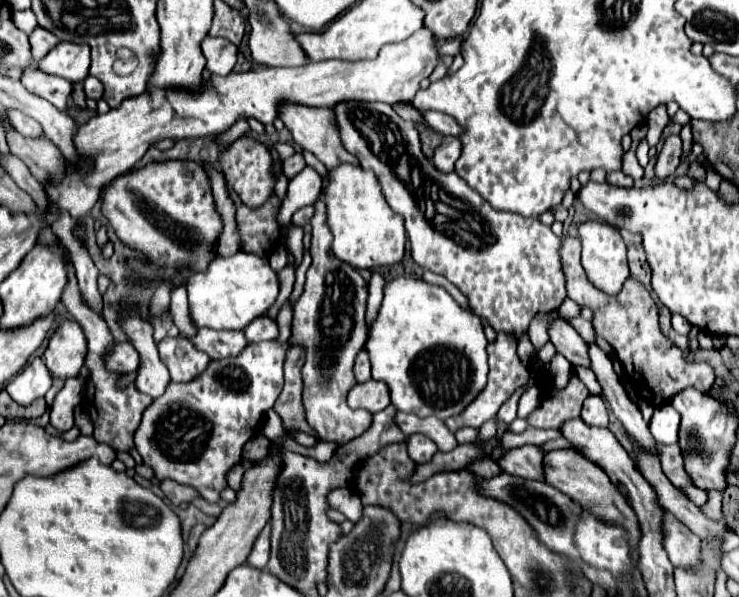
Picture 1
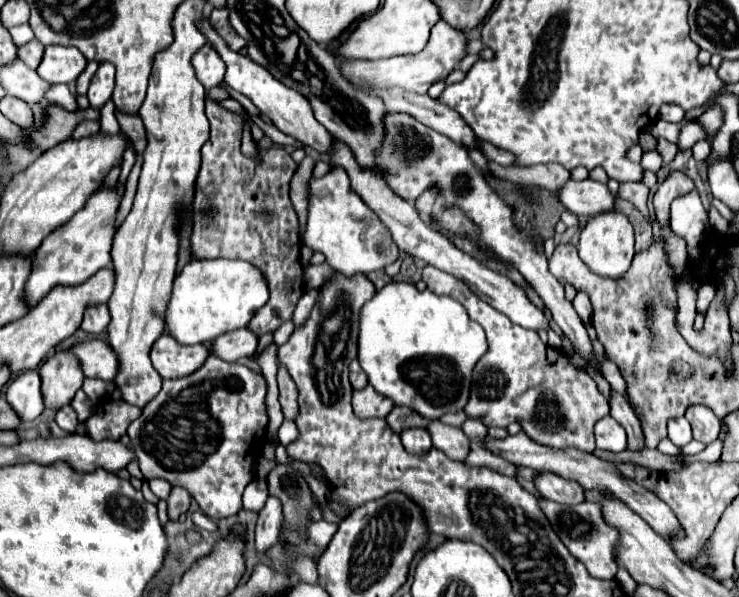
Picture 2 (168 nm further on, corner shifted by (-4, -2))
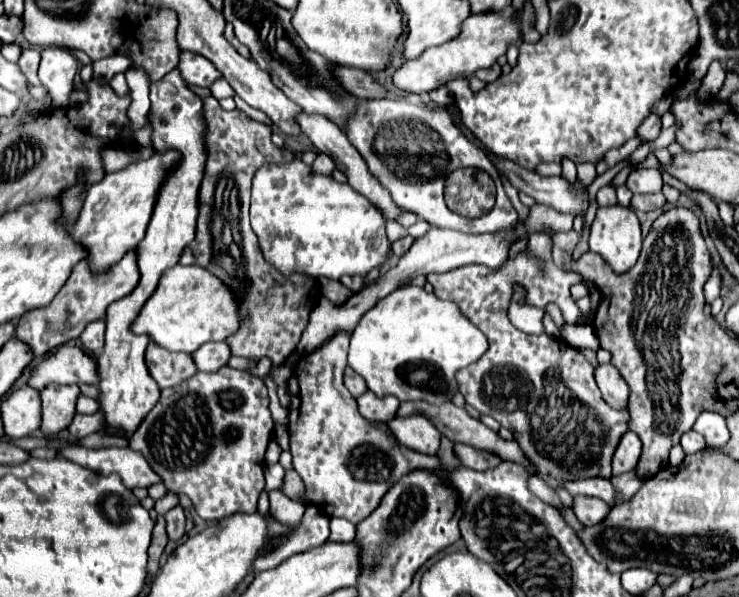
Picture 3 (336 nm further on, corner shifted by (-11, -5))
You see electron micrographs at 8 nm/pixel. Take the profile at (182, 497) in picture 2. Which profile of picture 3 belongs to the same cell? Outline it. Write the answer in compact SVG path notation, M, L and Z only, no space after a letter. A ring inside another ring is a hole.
M176 505L174 509L170 509L164 517L166 517L166 531L168 531L168 537L170 537L170 539L180 539L180 537L184 535L184 523L186 523L182 505Z

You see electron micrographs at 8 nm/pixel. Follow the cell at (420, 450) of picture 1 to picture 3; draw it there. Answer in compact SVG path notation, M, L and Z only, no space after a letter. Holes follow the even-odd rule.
M410 415L408 419L400 419L394 417L388 421L390 431L396 435L398 443L426 453L426 455L436 455L440 449L440 433L436 431L436 427L422 415Z

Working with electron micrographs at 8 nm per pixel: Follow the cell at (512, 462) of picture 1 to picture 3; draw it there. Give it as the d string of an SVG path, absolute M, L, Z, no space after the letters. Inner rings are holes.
M576 495L572 511L582 525L592 525L592 523L600 523L600 519L604 519L604 515L610 511L610 507L596 497Z

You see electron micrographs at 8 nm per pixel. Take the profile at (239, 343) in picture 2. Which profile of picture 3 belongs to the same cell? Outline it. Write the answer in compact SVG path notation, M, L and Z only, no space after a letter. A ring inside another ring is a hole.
M212 341L204 343L204 347L200 347L200 351L194 351L192 357L196 359L198 371L218 371L232 357L232 349L226 341Z

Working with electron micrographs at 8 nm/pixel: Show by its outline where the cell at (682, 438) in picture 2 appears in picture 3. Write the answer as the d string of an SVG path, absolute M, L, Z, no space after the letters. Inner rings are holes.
M690 429L690 431L686 431L682 435L682 449L684 449L684 453L698 453L704 447L706 447L704 437L700 433L696 433L694 429Z

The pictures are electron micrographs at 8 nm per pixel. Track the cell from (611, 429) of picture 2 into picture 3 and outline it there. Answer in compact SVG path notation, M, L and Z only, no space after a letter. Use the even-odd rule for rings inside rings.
M626 431L612 457L612 475L632 471L640 457L640 439L634 431Z

